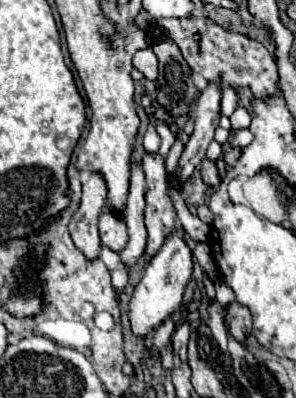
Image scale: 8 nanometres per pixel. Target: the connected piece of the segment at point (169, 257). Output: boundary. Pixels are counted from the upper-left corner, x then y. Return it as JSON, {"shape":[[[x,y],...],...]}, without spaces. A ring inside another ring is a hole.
{"shape":[[[176,230],[170,232],[170,236],[164,240],[158,254],[146,264],[144,276],[140,284],[134,290],[134,296],[130,300],[130,324],[132,332],[136,336],[150,334],[154,324],[164,322],[172,312],[176,312],[182,304],[184,290],[188,282],[192,280],[192,250],[186,242],[186,234],[180,234]]]}

